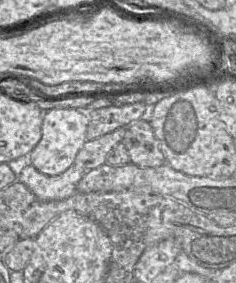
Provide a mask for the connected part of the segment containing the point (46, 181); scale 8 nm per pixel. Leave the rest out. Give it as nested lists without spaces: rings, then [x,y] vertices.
[[[72,164],[62,174],[48,176],[29,165],[24,167],[17,181],[25,184],[41,201],[58,201],[76,193],[77,184],[86,173]]]

